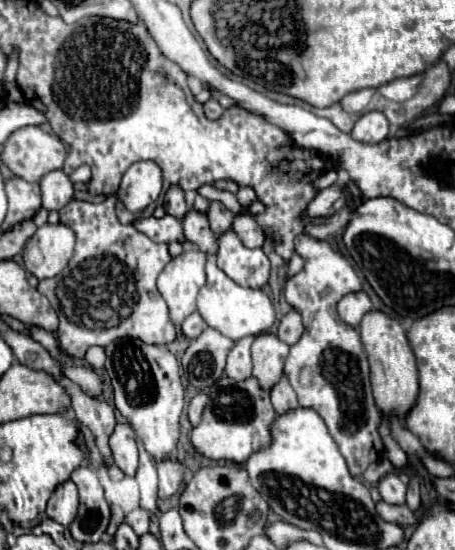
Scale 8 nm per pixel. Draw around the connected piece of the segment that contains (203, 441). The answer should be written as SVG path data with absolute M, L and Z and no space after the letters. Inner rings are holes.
M223 376L209 390L209 404L205 406L201 424L191 430L191 442L197 452L211 460L245 462L251 454L265 450L273 442L271 424L277 420L277 412L271 406L269 392L261 390L257 380L249 378L243 382L229 380Z

